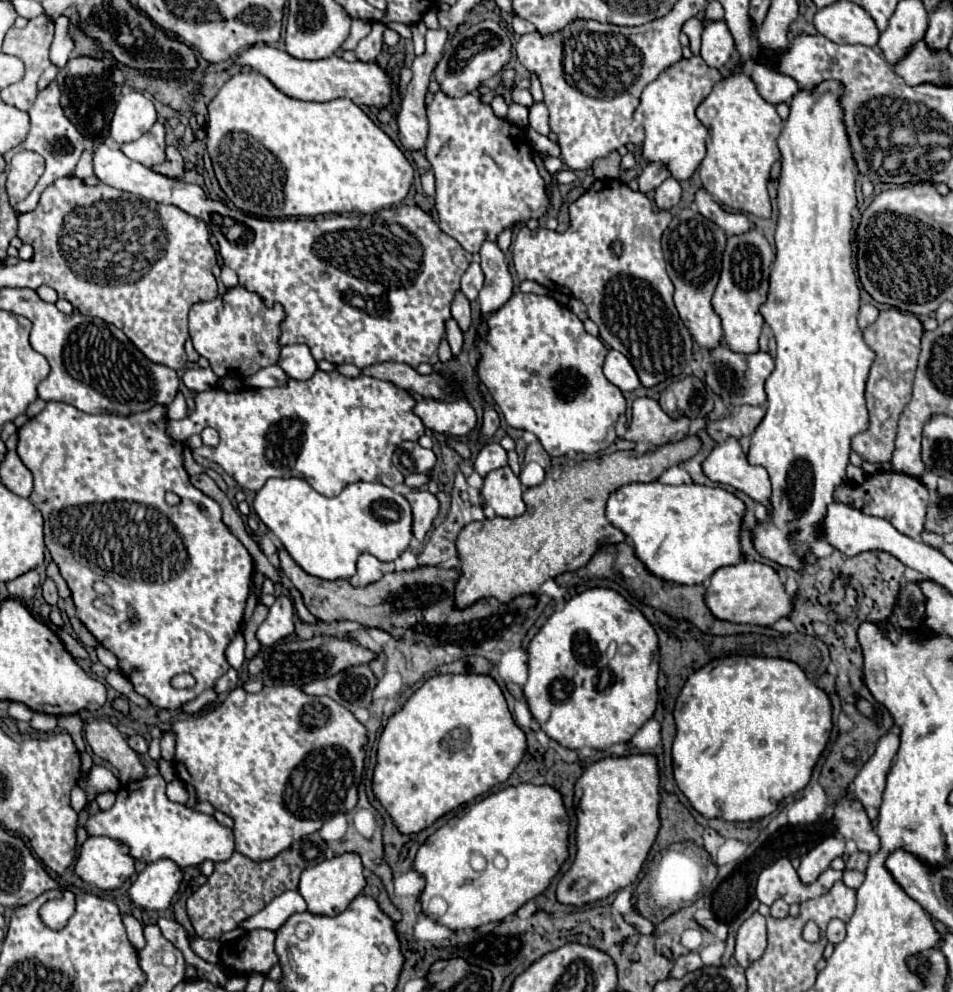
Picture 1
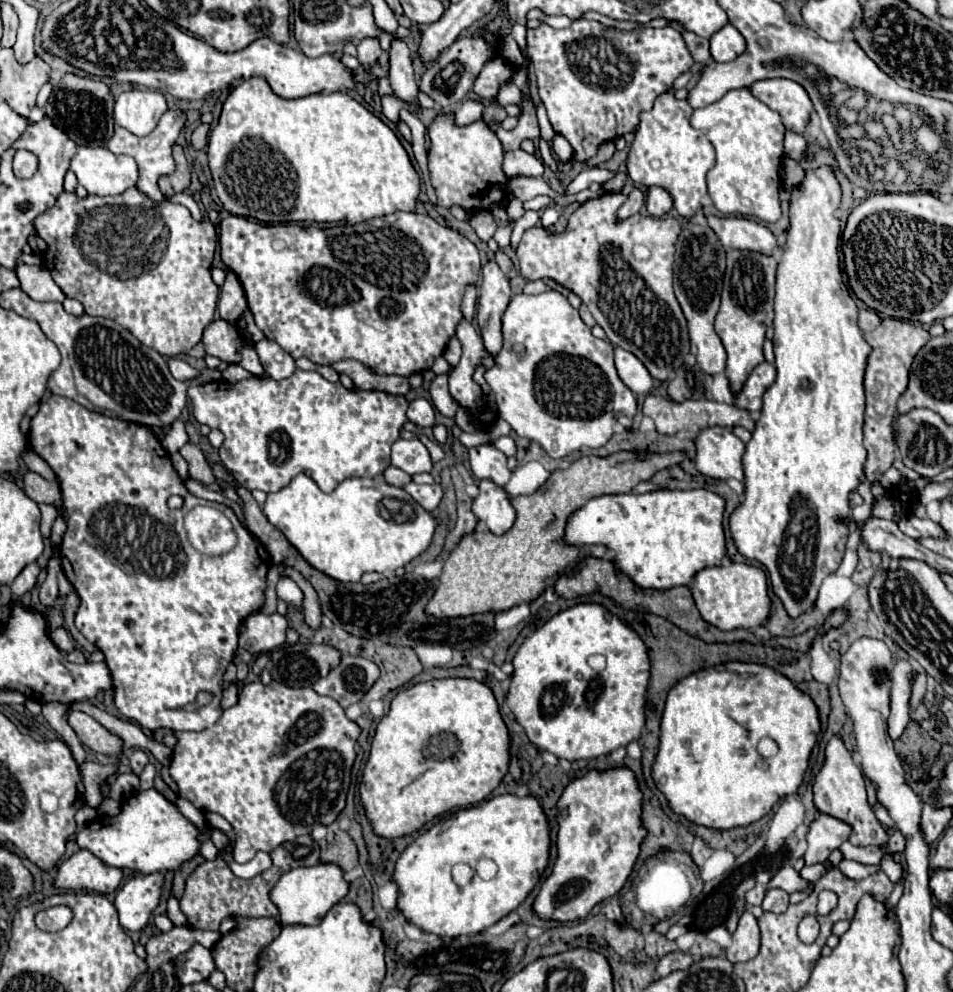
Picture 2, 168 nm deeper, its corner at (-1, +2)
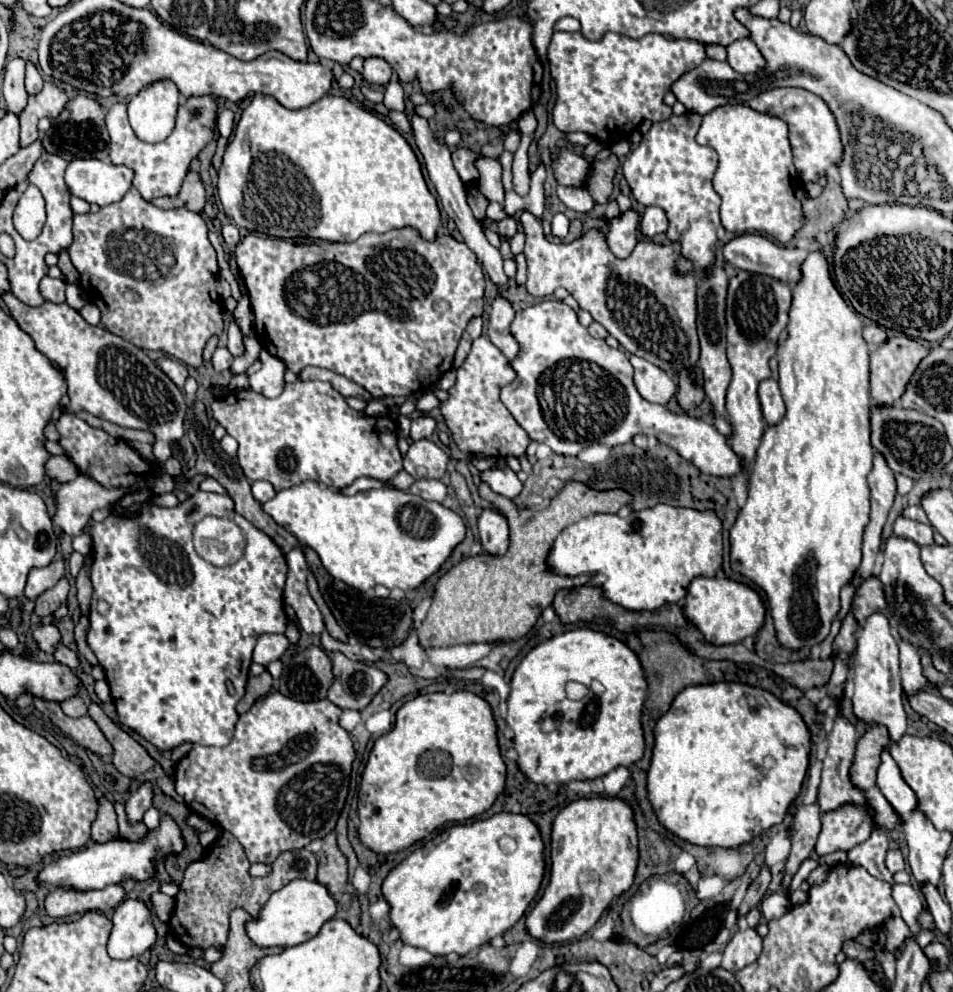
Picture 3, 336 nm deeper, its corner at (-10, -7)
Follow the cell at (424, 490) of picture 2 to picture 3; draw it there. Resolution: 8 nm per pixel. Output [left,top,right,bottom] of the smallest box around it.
[410,478,448,502]

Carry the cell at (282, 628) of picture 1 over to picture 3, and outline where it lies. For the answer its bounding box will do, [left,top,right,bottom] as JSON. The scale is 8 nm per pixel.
[252,634,290,666]

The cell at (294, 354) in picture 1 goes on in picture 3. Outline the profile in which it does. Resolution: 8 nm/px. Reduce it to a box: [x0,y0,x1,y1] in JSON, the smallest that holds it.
[250,350,286,398]

